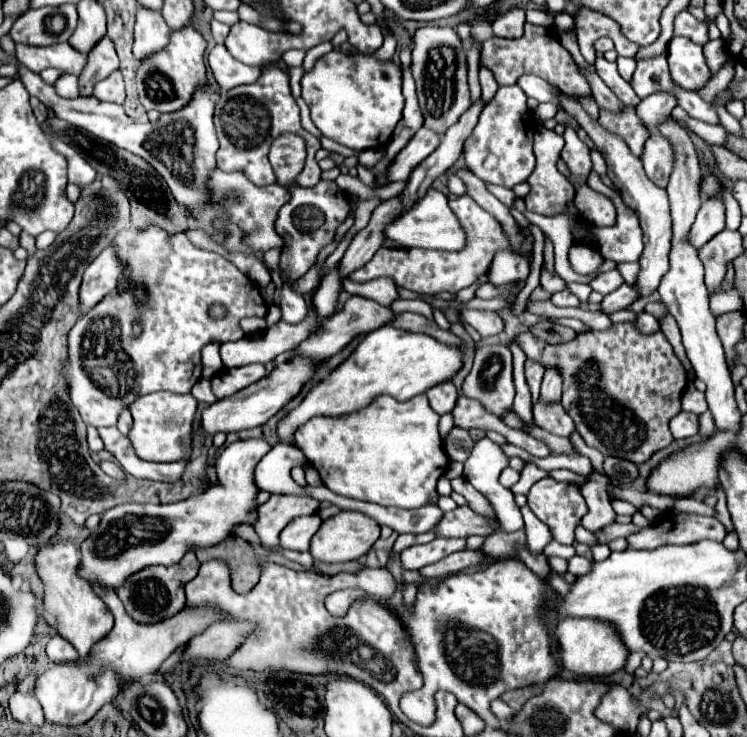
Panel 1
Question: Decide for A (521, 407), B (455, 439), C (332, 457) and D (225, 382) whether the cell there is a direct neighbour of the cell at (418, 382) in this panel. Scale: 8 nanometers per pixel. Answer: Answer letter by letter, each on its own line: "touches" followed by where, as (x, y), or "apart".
A: apart
B: apart
C: touches (352, 411)
D: apart

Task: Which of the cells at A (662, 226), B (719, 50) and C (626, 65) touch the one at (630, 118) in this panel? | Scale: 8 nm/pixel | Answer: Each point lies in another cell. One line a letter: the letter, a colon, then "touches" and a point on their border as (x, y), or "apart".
A: touches (619, 137)
B: apart
C: apart

